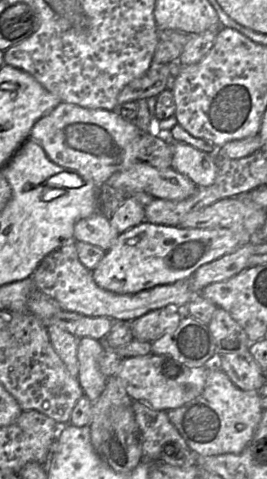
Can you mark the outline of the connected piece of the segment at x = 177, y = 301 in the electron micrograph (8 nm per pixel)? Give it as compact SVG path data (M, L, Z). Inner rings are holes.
M75 240L45 256L31 277L36 288L55 299L64 310L88 317L107 317L113 321L131 322L150 311L167 306L183 311L189 301L197 295L191 290L189 279L158 285L135 294L116 294L102 289L95 283L92 271L80 262Z

